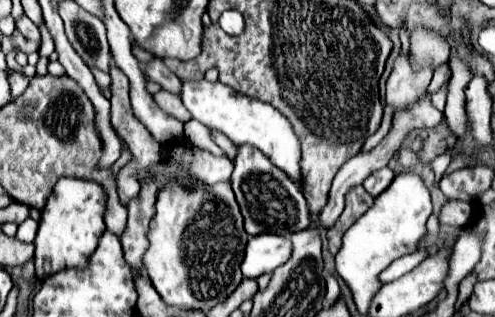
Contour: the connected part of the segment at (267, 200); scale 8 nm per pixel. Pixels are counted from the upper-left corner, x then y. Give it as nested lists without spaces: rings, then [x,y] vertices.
[[[239,147],[231,183],[237,195],[237,203],[241,207],[241,215],[245,219],[245,231],[249,235],[275,233],[289,237],[301,229],[307,229],[313,223],[303,191],[295,183],[289,183],[289,179],[281,175],[281,169],[273,167],[269,159],[261,157],[255,147]]]

